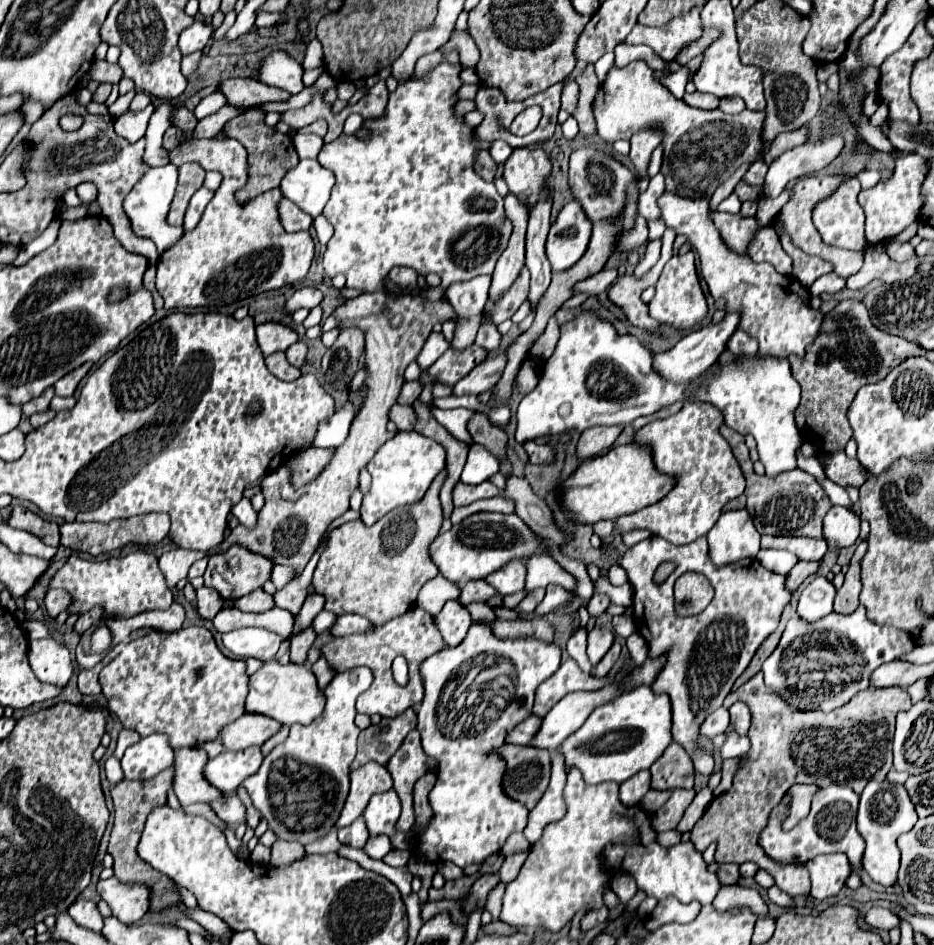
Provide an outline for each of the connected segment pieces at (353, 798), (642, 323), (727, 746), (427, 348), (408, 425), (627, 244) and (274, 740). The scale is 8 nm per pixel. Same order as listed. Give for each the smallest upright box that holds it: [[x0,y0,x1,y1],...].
[[336,763,392,827],[608,229,676,335],[720,727,748,759],[416,331,450,373],[388,403,416,431],[618,217,648,253],[262,725,288,755]]

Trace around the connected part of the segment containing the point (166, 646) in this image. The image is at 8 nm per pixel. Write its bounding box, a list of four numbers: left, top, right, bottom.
[98,627,248,747]

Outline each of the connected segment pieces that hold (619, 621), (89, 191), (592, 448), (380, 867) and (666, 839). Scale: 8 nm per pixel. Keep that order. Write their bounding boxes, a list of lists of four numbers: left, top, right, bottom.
[[612,615,636,637],[76,183,98,203],[578,425,622,459],[338,845,412,895],[656,829,681,847]]

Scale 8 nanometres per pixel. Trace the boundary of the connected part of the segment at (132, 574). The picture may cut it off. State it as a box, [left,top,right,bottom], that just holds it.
[52,551,174,617]

